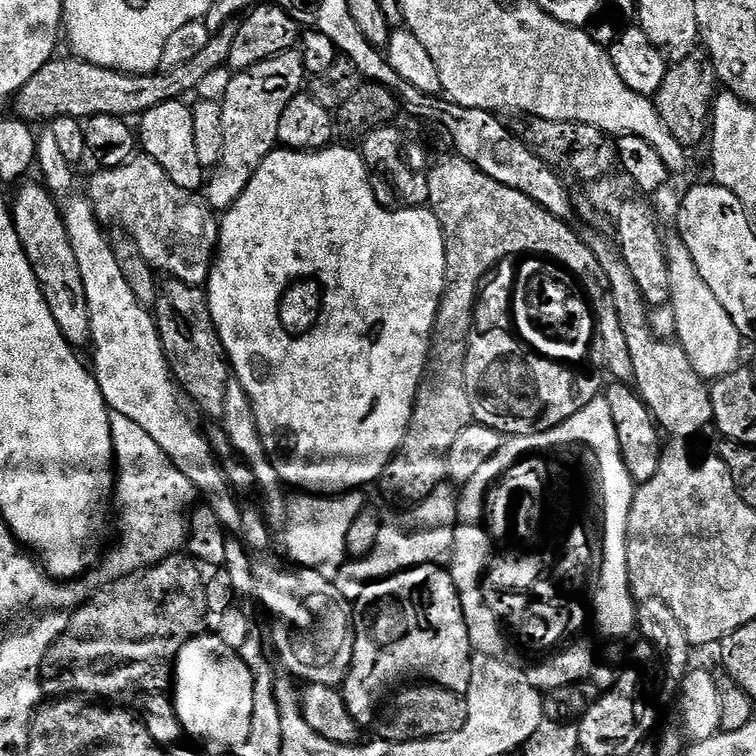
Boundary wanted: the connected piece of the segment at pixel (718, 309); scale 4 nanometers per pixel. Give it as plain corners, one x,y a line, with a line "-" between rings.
678,238
663,245
664,257
668,262
668,299
672,308
672,320
676,323
675,343
689,359
689,364
697,376
705,382
717,380
731,372
741,363
740,331
734,326
730,314
722,310
722,302
710,294
706,282
698,274
690,252

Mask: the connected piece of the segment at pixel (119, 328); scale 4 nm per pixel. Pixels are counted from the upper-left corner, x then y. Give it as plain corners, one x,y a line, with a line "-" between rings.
50,130
39,133
36,164
38,172
40,168
44,175
44,187
59,201
60,216
64,220
70,246
74,248
74,258
78,258
78,270
82,270
82,286
86,286
86,306
92,335
90,364
102,390
102,398
115,415
138,422
138,426
142,426
142,430
146,430
146,434
150,434
150,438
162,446
166,458
170,458
170,462
174,462
174,466
178,466
178,470
190,478
193,489
199,495
201,492
208,499
205,500
206,507
218,516
221,527
225,530
239,529
242,506
235,500
237,497
226,478
224,465
212,448
205,429
200,429
195,418
184,409
185,401
176,381
172,379
172,369
164,357
164,347
153,313
138,302
129,283
122,278
109,237
96,219
87,195
76,196
72,189
76,184
76,176
72,173
75,172
74,166
66,162

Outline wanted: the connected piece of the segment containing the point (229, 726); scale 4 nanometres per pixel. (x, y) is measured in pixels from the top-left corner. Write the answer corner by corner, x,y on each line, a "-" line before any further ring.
196,634
185,641
174,657
174,672
176,668
176,693
170,696
174,705
176,720
180,723
185,737
193,736
204,744
213,744
216,748
239,749
250,734
250,718
254,714
254,686
252,685
252,670
246,663
239,660
239,655
225,654
224,643
215,634

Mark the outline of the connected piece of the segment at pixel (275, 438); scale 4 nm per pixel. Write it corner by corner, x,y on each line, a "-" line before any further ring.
329,146
315,152
273,150
265,158
262,166
258,166
254,178
250,178
246,190
232,203
232,207
223,213
222,219
219,221
219,244
216,245
214,263
211,265
206,283
208,309
212,315
216,333
220,336
220,341
224,347
224,354
228,358
231,375
240,383
242,390
246,390
246,394
250,398
252,409
254,410
254,418
258,422
258,434
262,438
269,456
275,461
280,479
288,486
297,484
300,487
297,489
303,490
308,494
339,494
360,490
365,487
363,484
375,485
380,477
383,476
385,468
388,467
392,457
395,456
402,446
404,435
408,429
408,423
412,417
412,407
416,401
416,391
420,385
421,378
424,376
424,366
428,363
428,343
432,341
432,327
436,321
438,306
444,293
444,279
446,278
446,246
444,245
444,235
442,234
442,226
438,222
436,215
432,213
432,209
427,206
400,206
397,207
397,212
391,212
390,209
383,208
376,201
376,192
372,189
371,182
368,181
370,170
364,164
363,155
357,149
355,152
352,148
336,147

